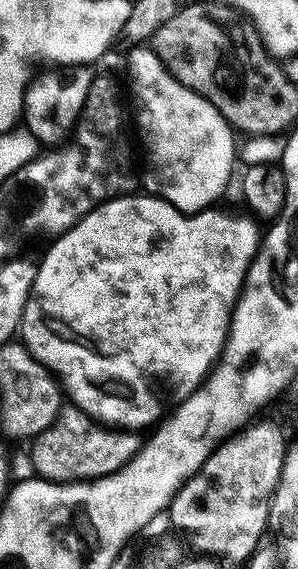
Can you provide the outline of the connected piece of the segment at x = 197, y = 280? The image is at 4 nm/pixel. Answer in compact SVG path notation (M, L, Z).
M135 192L121 198L110 198L88 211L69 230L57 235L50 251L43 256L42 263L37 263L34 284L30 288L30 298L26 301L20 327L20 338L26 349L58 379L61 389L73 405L99 424L131 432L141 431L141 426L153 427L163 417L162 394L175 394L175 399L181 400L206 381L207 374L222 353L222 345L226 343L226 334L230 331L230 316L234 313L234 305L238 303L238 296L242 293L242 284L246 281L250 263L260 245L259 223L253 217L232 218L228 214L221 214L218 208L199 210L197 214L184 214L165 198L153 197L145 198L142 192Z

